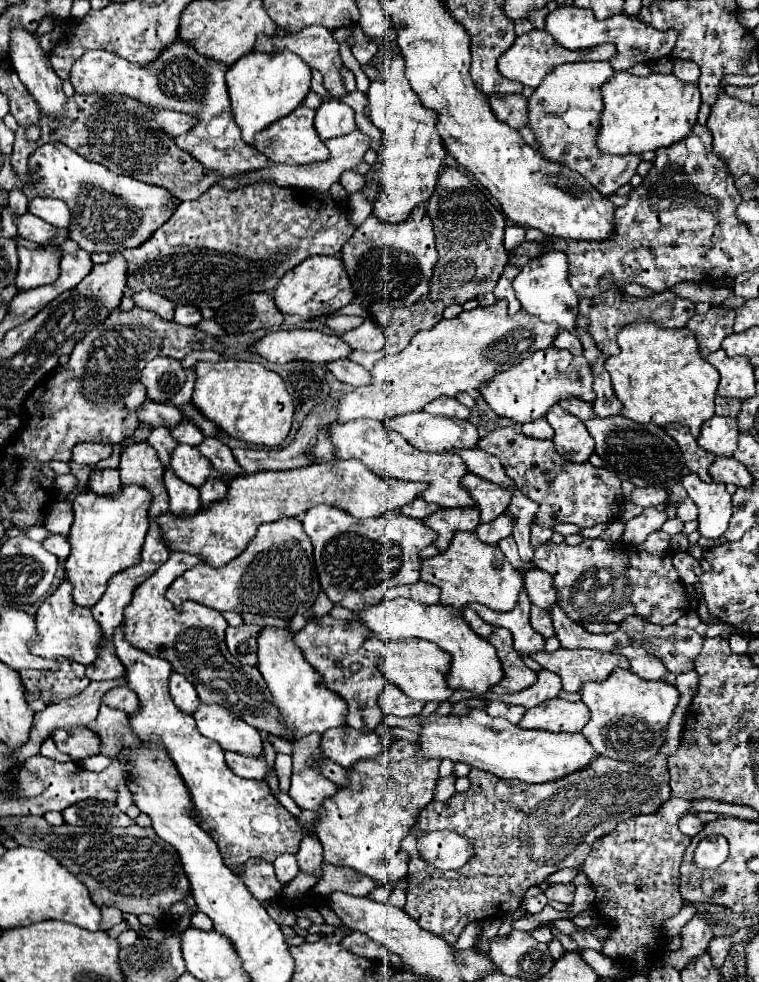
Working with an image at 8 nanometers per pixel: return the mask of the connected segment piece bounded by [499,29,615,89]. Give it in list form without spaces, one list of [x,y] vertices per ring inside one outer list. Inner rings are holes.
[[[529,31],[525,35],[519,35],[515,39],[515,43],[499,57],[499,71],[503,77],[519,81],[527,87],[539,87],[539,83],[545,79],[545,75],[561,65],[561,63],[573,63],[573,61],[609,61],[615,57],[615,47],[611,47],[611,43],[607,45],[599,45],[599,47],[589,47],[589,49],[565,49],[559,47],[559,43],[555,43],[555,39],[551,39],[551,35],[547,35],[547,31]]]

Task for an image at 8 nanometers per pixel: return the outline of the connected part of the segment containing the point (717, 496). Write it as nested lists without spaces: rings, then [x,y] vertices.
[[[695,473],[683,477],[681,483],[699,509],[697,531],[701,537],[719,539],[727,531],[731,519],[731,495],[725,483],[703,483]]]

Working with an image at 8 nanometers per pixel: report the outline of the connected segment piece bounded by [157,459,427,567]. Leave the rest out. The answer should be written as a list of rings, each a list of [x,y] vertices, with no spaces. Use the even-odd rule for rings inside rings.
[[[331,459],[323,463],[311,463],[301,469],[289,471],[259,471],[253,475],[235,477],[229,485],[227,497],[219,503],[201,509],[193,519],[179,519],[173,513],[161,515],[157,521],[171,551],[187,551],[201,555],[209,565],[221,567],[243,553],[247,543],[255,537],[257,527],[281,517],[301,515],[307,509],[329,503],[333,507],[345,509],[353,517],[367,519],[379,517],[389,511],[411,503],[411,499],[423,493],[427,483],[383,479],[367,469],[357,459]]]

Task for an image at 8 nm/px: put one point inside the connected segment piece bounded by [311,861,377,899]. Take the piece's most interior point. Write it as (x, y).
(333, 879)

